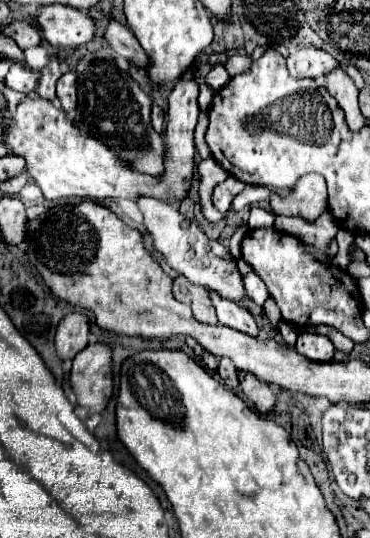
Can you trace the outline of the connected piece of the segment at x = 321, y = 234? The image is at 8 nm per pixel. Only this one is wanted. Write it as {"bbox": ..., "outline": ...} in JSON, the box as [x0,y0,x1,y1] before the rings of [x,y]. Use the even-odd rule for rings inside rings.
{"bbox":[275,211,339,253],"outline":[[[325,211],[315,223],[309,223],[301,217],[283,217],[277,215],[275,217],[275,229],[287,233],[287,235],[297,235],[301,237],[305,243],[317,245],[319,251],[327,253],[327,245],[331,239],[335,239],[339,225],[335,223],[335,219],[331,217],[329,211]]]}

